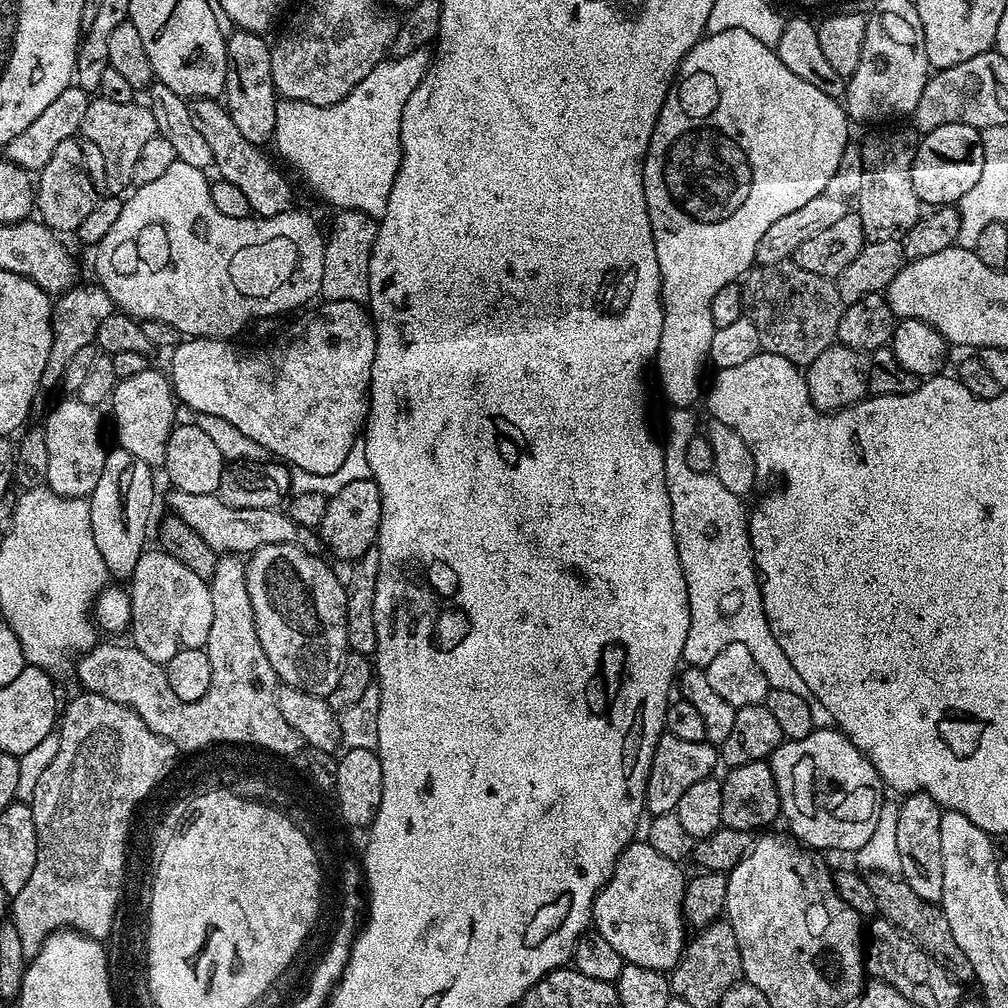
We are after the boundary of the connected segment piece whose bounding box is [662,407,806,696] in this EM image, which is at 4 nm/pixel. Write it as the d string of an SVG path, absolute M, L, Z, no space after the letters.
M673 407L671 411L664 420L662 447L674 538L690 602L690 634L686 638L683 663L707 669L718 650L728 644L741 644L754 654L754 662L762 666L762 674L766 674L771 687L794 690L794 694L804 696L802 678L790 666L790 658L782 654L782 646L778 646L764 613L760 582L752 563L745 501L730 494L712 472L695 472L686 466L688 440L698 432L696 420L689 409Z

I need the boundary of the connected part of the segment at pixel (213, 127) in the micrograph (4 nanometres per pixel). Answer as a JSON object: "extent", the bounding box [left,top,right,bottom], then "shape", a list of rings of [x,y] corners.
{"extent":[190,99,293,217],"shape":[[[193,99],[190,111],[194,126],[198,126],[202,138],[210,142],[215,171],[220,171],[217,172],[219,179],[234,182],[234,186],[242,190],[246,202],[250,202],[257,217],[277,216],[293,207],[292,188],[288,185],[287,178],[272,165],[271,158],[264,153],[265,149],[261,145],[251,144],[242,138],[238,126],[234,126],[234,118],[230,118],[227,107],[219,99]]]}

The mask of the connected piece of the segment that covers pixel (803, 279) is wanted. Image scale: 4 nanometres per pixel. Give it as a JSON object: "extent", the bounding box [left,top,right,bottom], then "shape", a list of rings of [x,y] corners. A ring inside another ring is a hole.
{"extent":[742,259,842,366],"shape":[[[792,259],[753,267],[742,284],[742,302],[744,316],[754,322],[758,330],[761,349],[778,354],[794,365],[807,366],[814,362],[814,358],[818,358],[818,354],[822,354],[822,350],[834,343],[842,311],[842,301],[836,285],[829,277],[802,270],[802,266],[798,266]]]}

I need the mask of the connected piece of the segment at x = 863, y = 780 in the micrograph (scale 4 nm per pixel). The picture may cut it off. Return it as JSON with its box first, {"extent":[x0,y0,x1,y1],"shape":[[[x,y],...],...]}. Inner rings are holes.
{"extent":[770,727,882,854],"shape":[[[835,727],[816,728],[806,738],[785,740],[773,750],[770,763],[776,789],[780,795],[780,811],[788,819],[788,828],[801,845],[809,849],[833,848],[836,852],[855,854],[872,833],[872,821],[881,803],[882,781],[874,766],[850,742],[850,738]]]}

